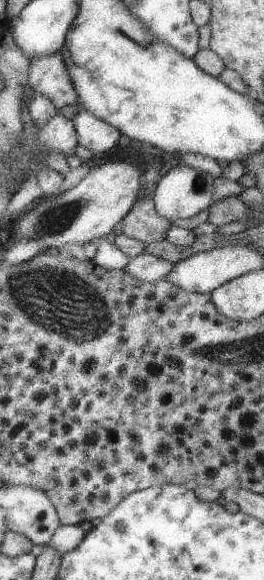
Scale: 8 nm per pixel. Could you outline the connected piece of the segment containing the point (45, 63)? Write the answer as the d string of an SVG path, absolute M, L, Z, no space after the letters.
M59 51L29 61L27 86L33 93L46 97L56 110L77 104L77 94Z

